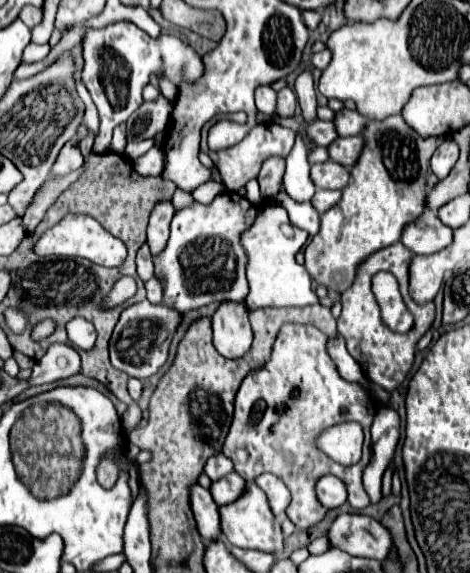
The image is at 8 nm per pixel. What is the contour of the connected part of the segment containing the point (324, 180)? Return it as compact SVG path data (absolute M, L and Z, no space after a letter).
M333 161L311 165L311 181L317 189L343 189L349 181L349 171Z

